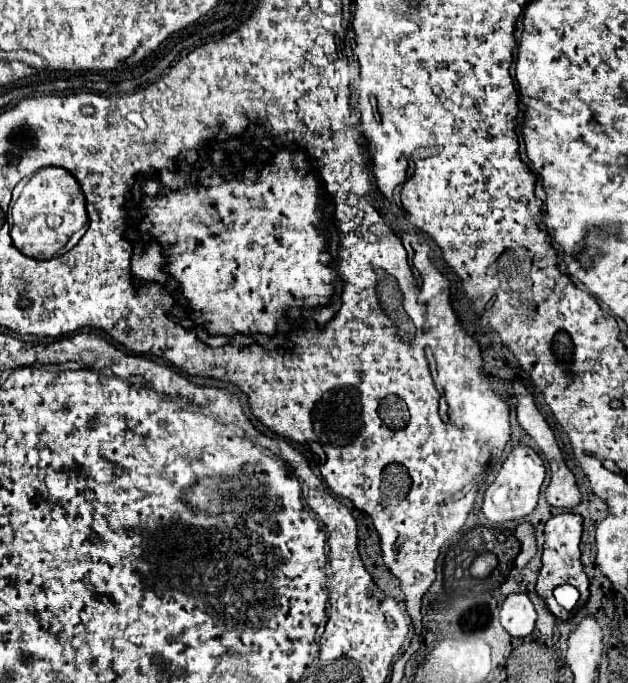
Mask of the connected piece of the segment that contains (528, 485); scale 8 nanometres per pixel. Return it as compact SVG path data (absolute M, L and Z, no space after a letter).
M522 444L514 446L514 450L504 460L498 476L484 492L482 510L484 510L486 518L490 522L506 522L506 520L516 520L516 518L528 516L538 504L538 494L540 494L544 476L546 476L546 468L544 468L544 460L540 458L540 454L536 450L532 450L530 446L522 446Z

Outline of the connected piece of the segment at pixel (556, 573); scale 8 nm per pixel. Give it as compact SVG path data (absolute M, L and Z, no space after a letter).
M566 512L566 514L558 514L546 522L546 530L544 530L546 542L544 542L544 550L542 550L542 570L540 570L540 578L536 584L536 592L546 602L550 612L556 614L560 620L568 620L570 614L560 604L556 604L556 598L552 594L552 590L556 586L572 584L580 592L580 602L588 600L588 576L580 562L580 548L578 548L580 534L582 534L582 516L580 514Z

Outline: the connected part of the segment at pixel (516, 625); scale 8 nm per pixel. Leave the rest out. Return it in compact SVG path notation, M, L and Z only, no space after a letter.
M522 592L510 594L502 604L500 622L510 636L520 636L520 638L528 636L534 630L536 622L536 610L528 594Z

